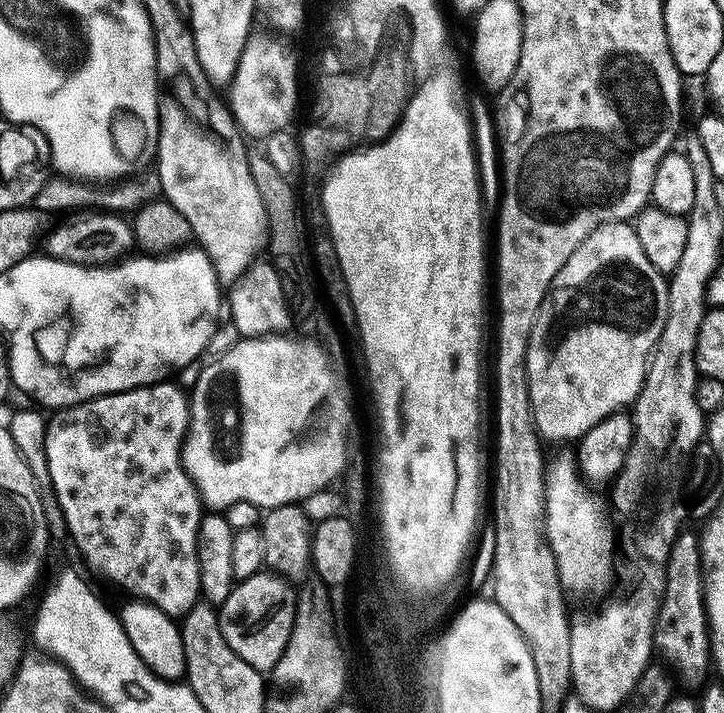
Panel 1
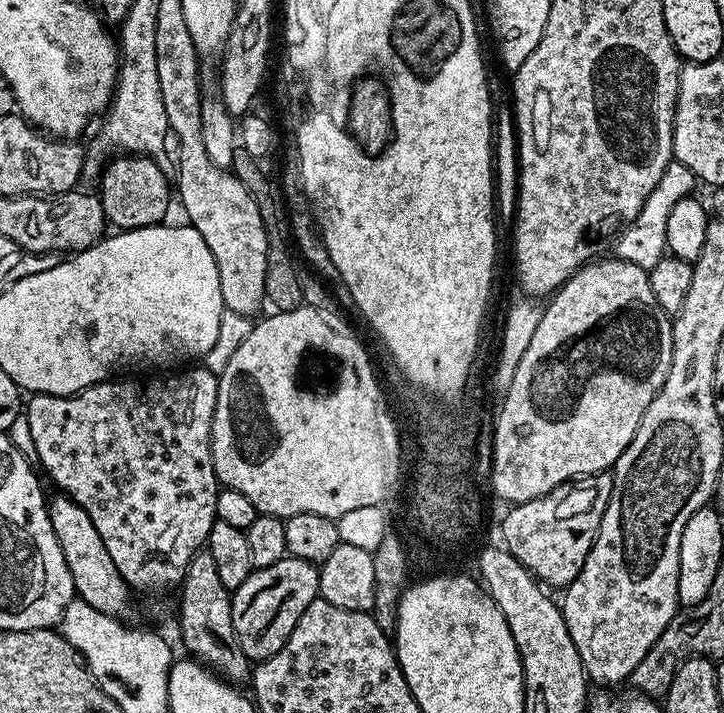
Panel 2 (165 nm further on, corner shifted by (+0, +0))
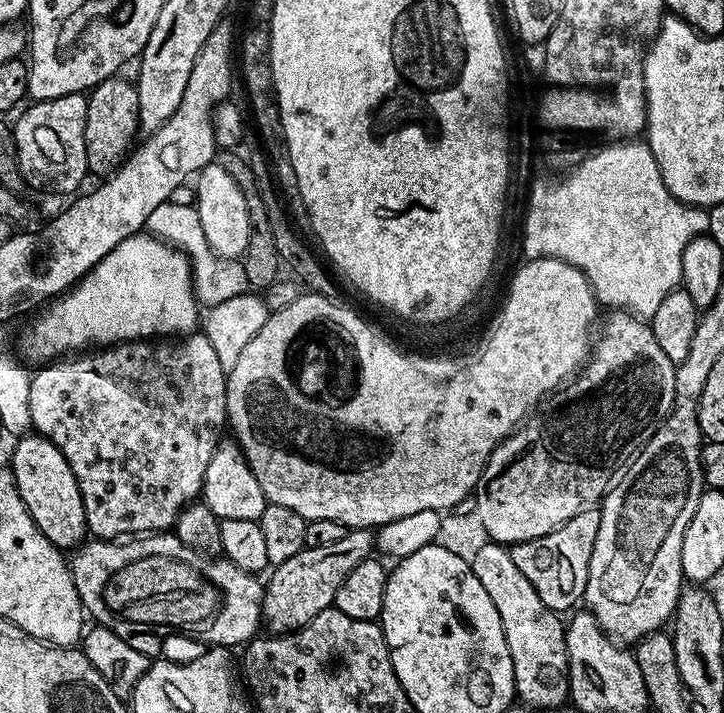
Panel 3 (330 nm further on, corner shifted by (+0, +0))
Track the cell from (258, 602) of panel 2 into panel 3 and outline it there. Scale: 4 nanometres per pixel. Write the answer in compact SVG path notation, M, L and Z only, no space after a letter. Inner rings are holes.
M353 528L346 538L333 542L331 546L303 548L294 558L275 565L271 569L272 577L264 584L264 606L262 620L267 631L272 634L295 632L306 626L322 610L336 603L338 586L346 582L346 574L358 566L358 562L369 559L374 552L374 536L367 528Z

